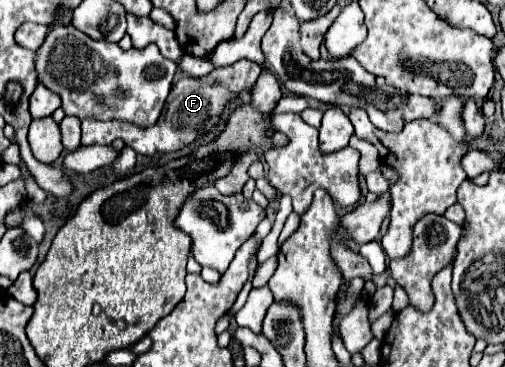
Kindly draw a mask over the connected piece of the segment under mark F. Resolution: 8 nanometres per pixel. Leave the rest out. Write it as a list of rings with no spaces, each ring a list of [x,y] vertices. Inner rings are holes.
[[[238,60],[232,66],[226,68],[214,68],[210,74],[202,78],[182,78],[178,80],[170,96],[166,100],[164,112],[160,114],[160,120],[152,128],[138,128],[128,122],[118,122],[118,120],[84,120],[82,122],[82,144],[110,144],[116,138],[122,138],[126,146],[136,150],[138,154],[152,156],[154,152],[174,152],[190,142],[194,142],[204,130],[212,130],[218,122],[218,114],[224,108],[224,104],[232,98],[238,96],[240,90],[250,90],[260,76],[260,66],[250,62],[250,60]]]

